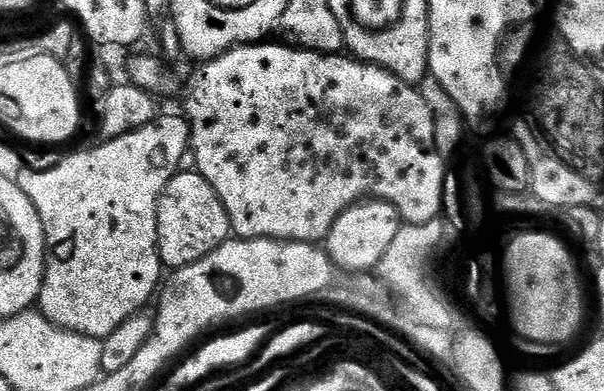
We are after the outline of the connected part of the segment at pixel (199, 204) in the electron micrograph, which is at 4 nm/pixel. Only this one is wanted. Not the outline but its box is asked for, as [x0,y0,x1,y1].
[157,171,231,270]

